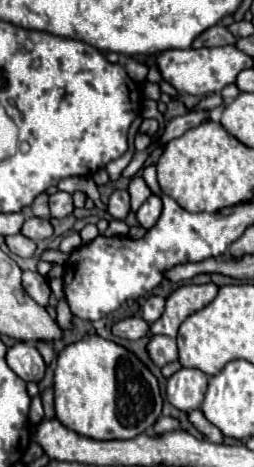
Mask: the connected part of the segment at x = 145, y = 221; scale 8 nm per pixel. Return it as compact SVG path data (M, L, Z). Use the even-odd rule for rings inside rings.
M156 195L148 197L146 203L136 212L139 225L144 227L144 229L150 229L150 227L158 221L160 211L162 211L162 201L160 201L160 197L156 197Z

